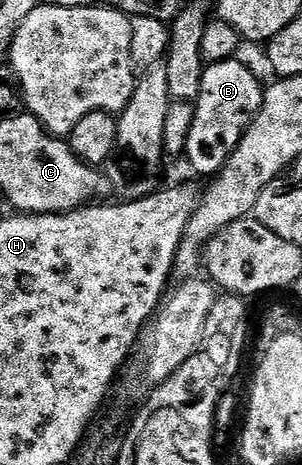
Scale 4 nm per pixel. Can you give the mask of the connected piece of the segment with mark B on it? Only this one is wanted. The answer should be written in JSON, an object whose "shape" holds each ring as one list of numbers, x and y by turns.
{"shape":[[238,57,225,59,219,63,205,64,202,68,200,93,197,99,193,100,192,129,188,129,188,141,184,152,184,159,190,162,191,169,198,175,213,177,222,170,222,166,230,160,232,153,240,145,251,119,262,108,264,83,254,76,254,71,248,64,241,63,240,60]]}

